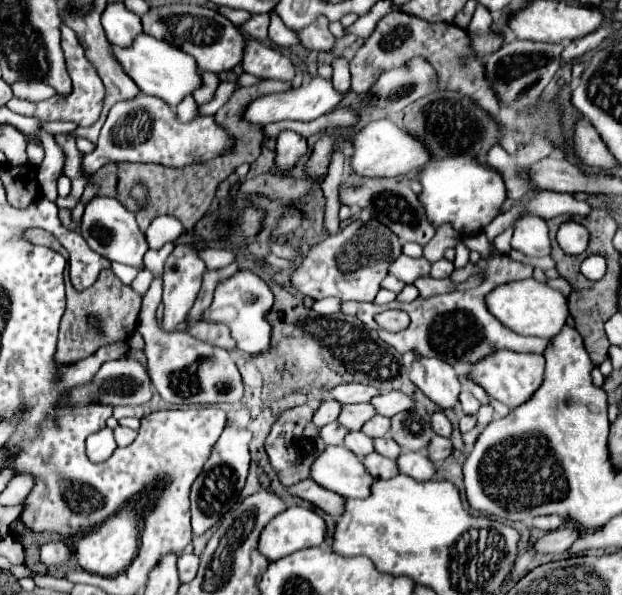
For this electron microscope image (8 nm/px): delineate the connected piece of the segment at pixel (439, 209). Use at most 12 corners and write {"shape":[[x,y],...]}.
{"shape":[[468,155],[420,171],[434,223],[482,231],[506,199],[502,177]]}

